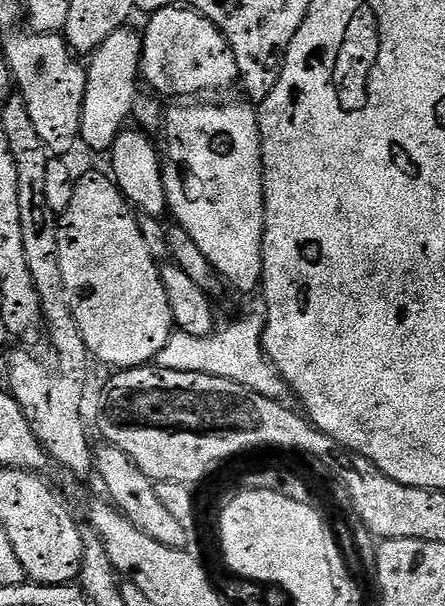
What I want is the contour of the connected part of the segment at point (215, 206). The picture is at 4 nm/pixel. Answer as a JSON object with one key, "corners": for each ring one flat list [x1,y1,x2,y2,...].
{"corners":[[187,101,183,104,184,107,175,107,171,112,166,112,165,115,165,127,167,123,167,155,165,151,165,166,162,168,163,170,163,183,164,183,164,191,167,194,167,205,169,208,169,215,175,219,174,222,185,229,185,233,189,233,189,237,193,237,193,242,196,243,201,248,201,253,205,253,205,257,209,257,209,261,213,265,213,269,217,269,217,273,219,274,220,279,223,280,224,284,228,288,236,287,239,291,251,291,260,286,261,280,263,278,263,230,265,229,265,209,263,208,263,142,261,141,261,137,259,136,259,121,260,118,257,114,256,108,252,106,250,102,242,101,243,103,227,103,222,107,219,103,195,103,199,101]]}

